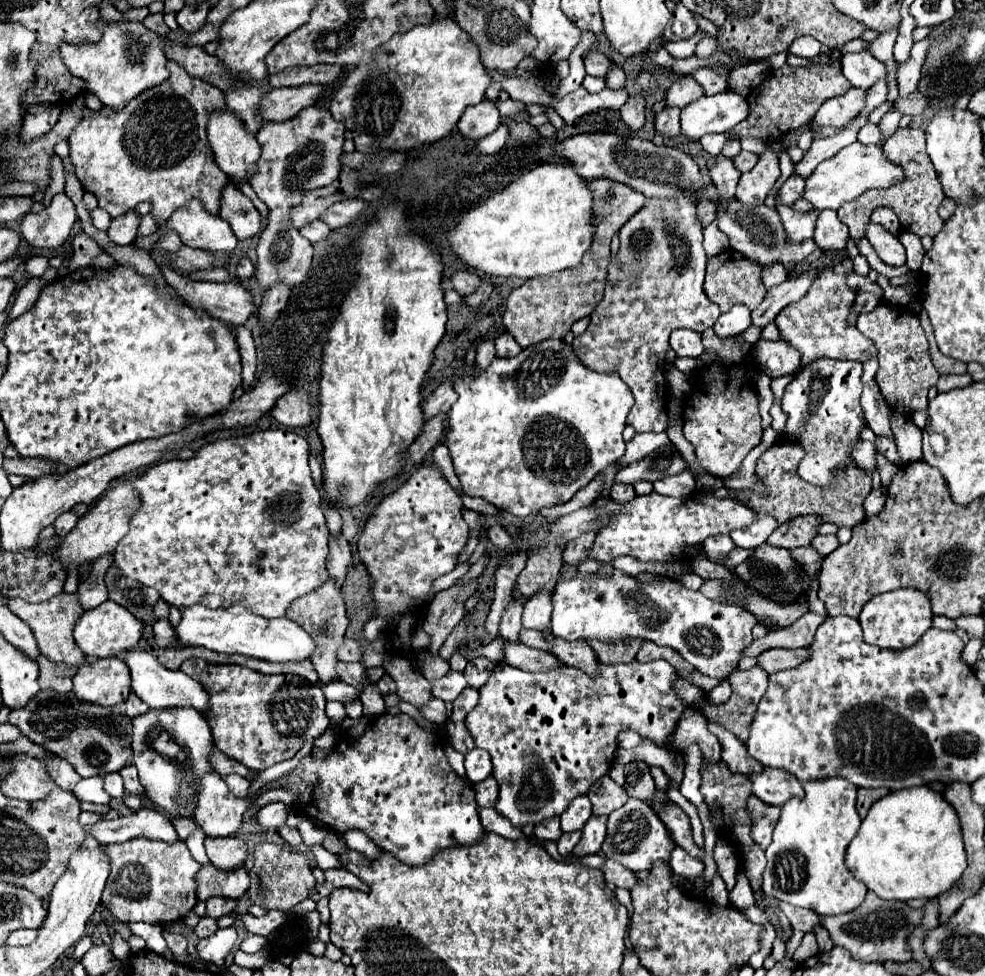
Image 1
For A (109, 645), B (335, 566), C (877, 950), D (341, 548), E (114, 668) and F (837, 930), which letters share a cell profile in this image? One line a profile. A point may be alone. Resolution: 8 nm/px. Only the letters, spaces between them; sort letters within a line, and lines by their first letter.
A
B D
C F
E

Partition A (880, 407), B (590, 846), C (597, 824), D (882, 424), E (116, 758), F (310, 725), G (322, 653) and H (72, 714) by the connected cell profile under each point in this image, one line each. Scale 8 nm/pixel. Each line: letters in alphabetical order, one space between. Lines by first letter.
A D
B C
E H
F
G

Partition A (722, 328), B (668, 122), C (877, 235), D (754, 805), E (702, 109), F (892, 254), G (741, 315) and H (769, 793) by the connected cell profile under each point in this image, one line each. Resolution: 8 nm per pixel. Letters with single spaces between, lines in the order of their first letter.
A G
B
C F
D
E
H

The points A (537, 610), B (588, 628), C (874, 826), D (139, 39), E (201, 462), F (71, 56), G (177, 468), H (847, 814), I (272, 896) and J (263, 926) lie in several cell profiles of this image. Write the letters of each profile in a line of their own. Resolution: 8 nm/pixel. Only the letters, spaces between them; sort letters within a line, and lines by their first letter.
A
B
C
D F
E G
H
I
J

